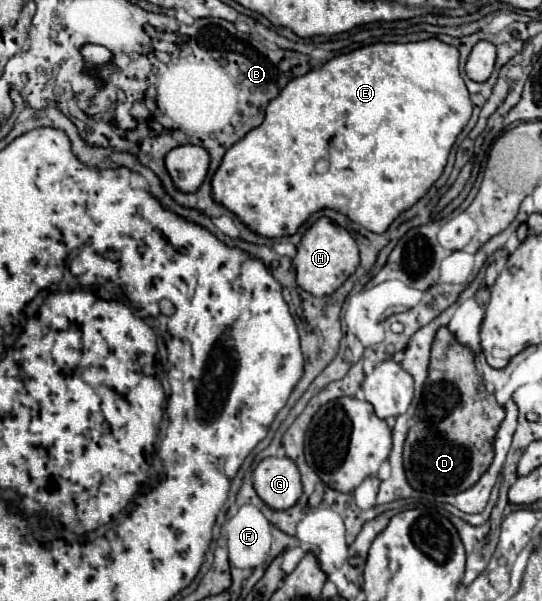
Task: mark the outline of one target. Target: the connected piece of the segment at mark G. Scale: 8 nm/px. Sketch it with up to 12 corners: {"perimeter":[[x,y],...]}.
{"perimeter":[[265,458],[253,472],[257,496],[273,510],[303,494],[289,458]]}

